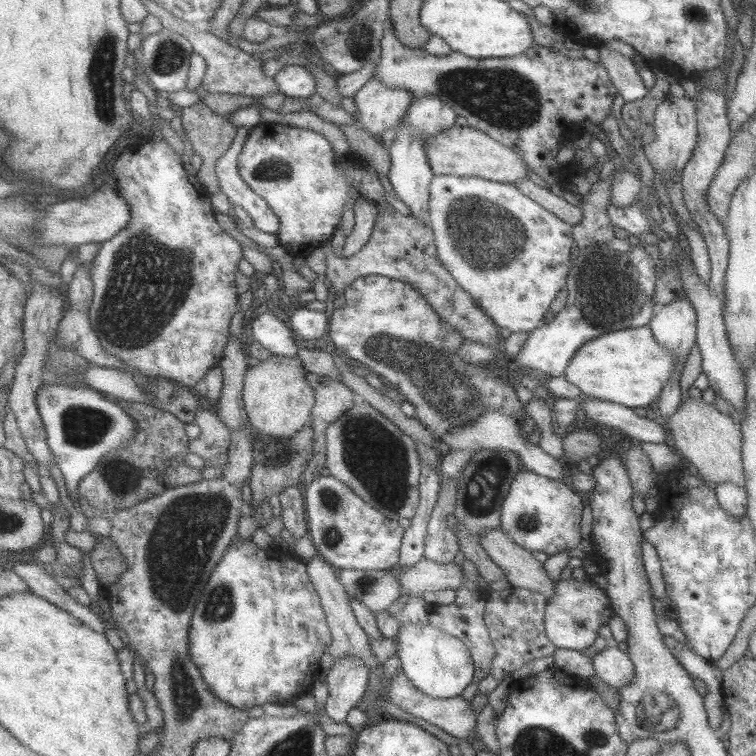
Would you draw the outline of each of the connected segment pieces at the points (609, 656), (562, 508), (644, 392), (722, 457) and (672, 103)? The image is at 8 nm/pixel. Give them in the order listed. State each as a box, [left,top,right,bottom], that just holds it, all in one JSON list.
[[590,646,633,690],[498,469,582,555],[562,325,681,410],[663,396,744,486],[643,94,697,184]]

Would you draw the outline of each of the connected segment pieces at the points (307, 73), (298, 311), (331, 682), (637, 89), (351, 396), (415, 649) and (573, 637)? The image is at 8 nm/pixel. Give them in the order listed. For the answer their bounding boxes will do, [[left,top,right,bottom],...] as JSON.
[[274,64,317,98],[288,304,331,344],[325,657,368,723],[595,42,648,103],[303,371,359,485],[393,623,474,698],[543,576,609,653]]

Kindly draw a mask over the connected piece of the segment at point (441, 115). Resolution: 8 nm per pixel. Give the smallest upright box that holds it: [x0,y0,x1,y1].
[386,96,456,221]

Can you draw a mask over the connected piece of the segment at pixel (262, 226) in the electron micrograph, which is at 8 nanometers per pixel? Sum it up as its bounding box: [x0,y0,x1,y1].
[217,127,281,236]

